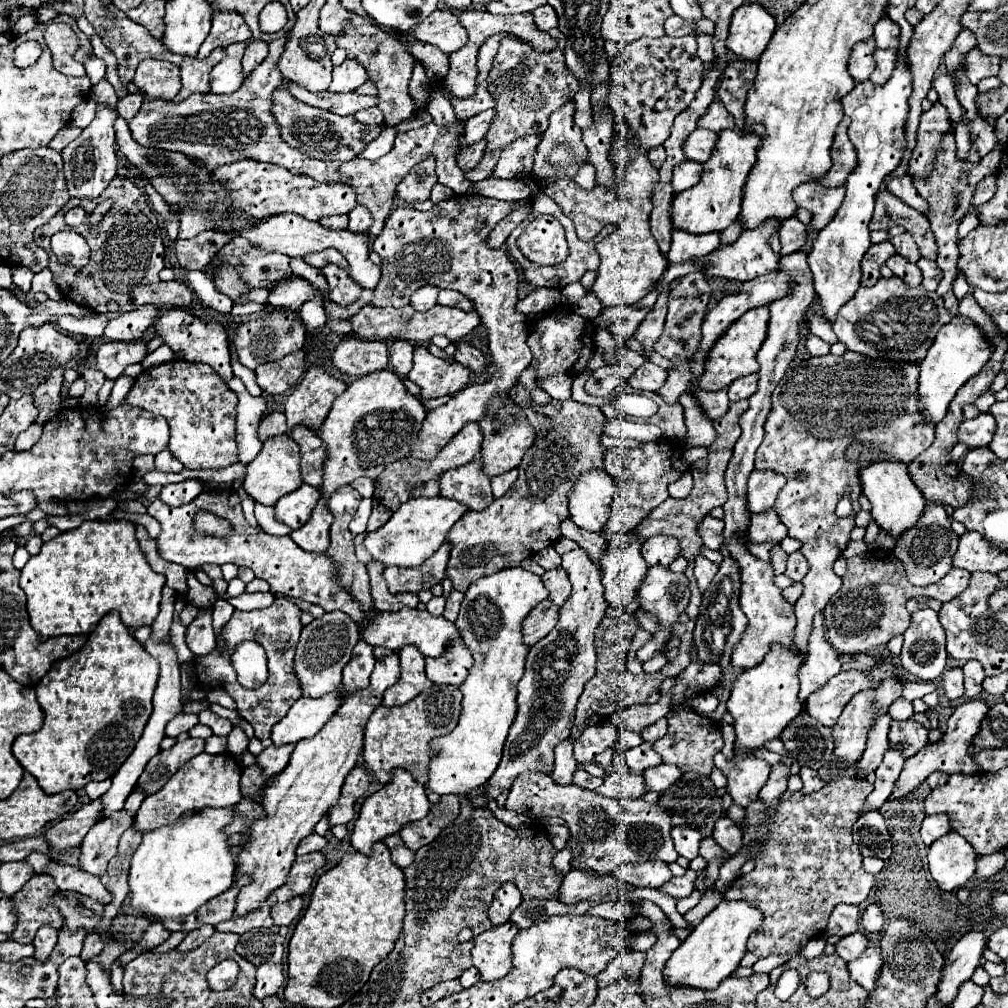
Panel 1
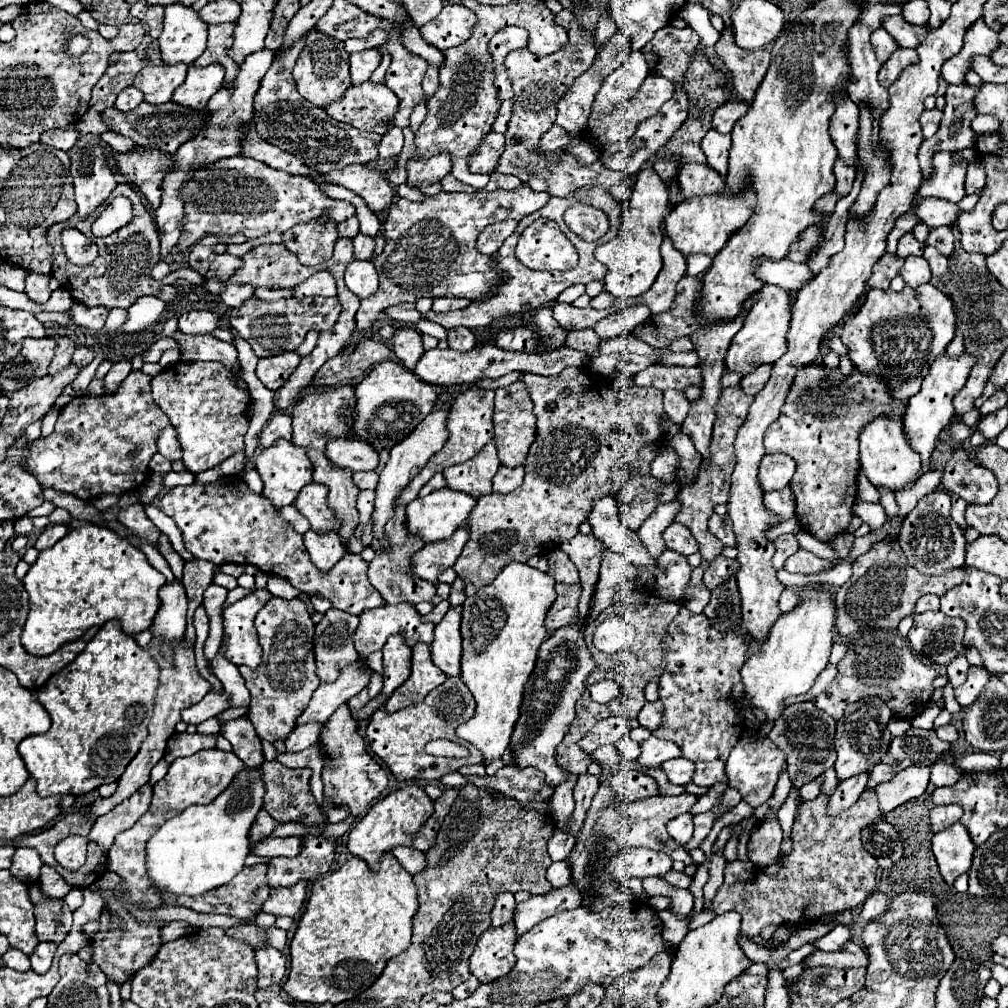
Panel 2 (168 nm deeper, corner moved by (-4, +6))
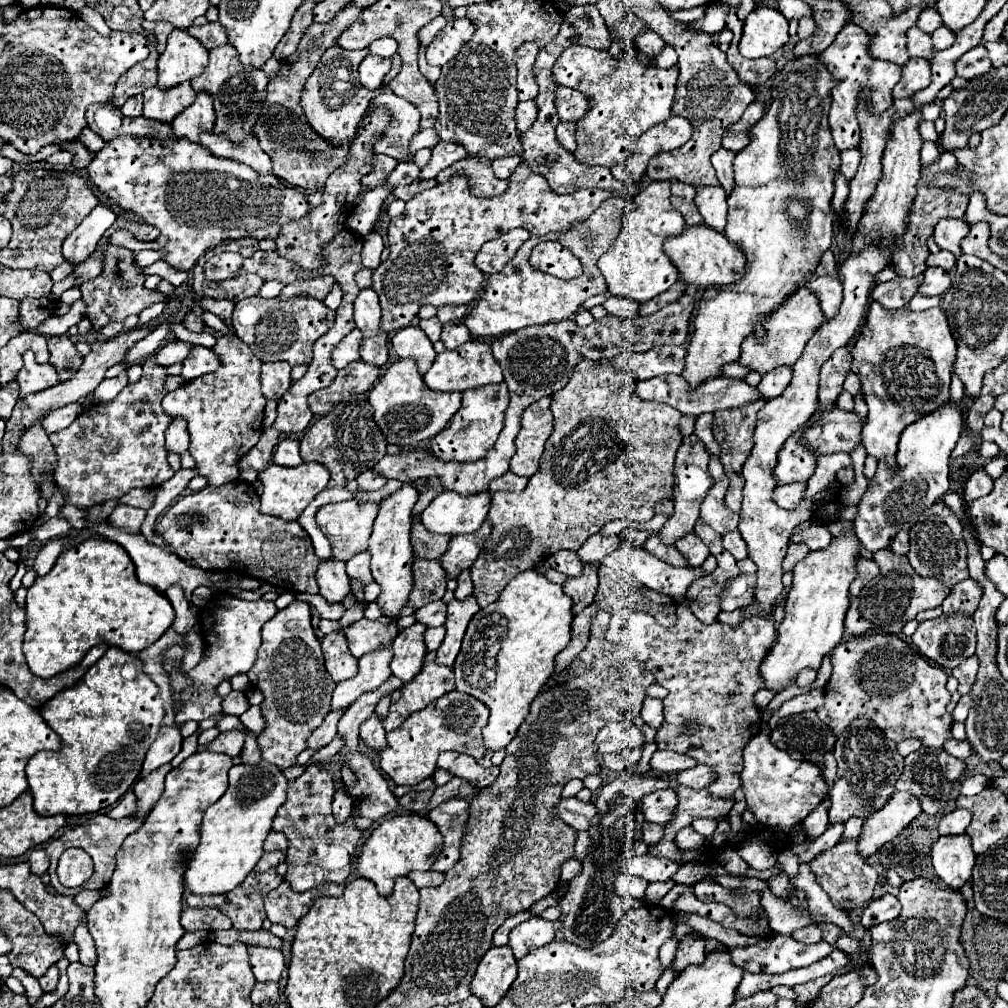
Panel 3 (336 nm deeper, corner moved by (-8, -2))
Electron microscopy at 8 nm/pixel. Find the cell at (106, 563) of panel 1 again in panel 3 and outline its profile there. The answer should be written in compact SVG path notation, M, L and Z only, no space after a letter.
M88 539L64 551L52 571L46 577L38 577L28 589L24 655L34 675L50 679L78 665L82 657L100 643L108 643L126 653L140 653L158 641L172 621L174 609L170 607L170 601L150 585L138 581L134 563L130 563L130 557L126 551L122 551L122 547L118 547L118 543L110 543L106 539Z

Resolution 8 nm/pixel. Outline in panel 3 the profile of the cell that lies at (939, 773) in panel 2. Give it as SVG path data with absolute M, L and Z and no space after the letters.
M975 775L962 781L960 793L964 796L974 796L979 794L989 785L989 779L984 775Z

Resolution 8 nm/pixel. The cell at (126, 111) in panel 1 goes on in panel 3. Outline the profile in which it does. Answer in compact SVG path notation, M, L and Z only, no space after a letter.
M142 95L130 97L130 99L124 103L122 113L124 113L126 117L140 117L140 115L142 115Z

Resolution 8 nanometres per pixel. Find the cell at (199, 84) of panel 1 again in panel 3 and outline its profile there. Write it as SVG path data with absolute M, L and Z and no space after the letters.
M198 93L196 101L172 121L174 137L186 137L194 143L200 143L200 133L212 131L212 127L214 127L214 107L210 95L206 93Z

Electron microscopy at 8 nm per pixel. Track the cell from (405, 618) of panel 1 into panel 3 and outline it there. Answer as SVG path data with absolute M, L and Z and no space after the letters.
M380 617L374 621L360 619L350 627L346 627L344 635L348 641L350 653L356 659L360 659L362 655L374 651L374 647L388 645L398 635L398 627L396 623L390 623L386 617Z

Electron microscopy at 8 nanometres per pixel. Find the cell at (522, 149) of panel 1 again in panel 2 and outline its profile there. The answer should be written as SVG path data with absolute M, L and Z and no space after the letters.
M552 125L552 127L542 135L536 151L540 151L540 153L542 153L542 151L548 151L548 153L552 153L552 151L564 151L564 147L570 143L570 139L572 139L572 135L566 135L566 131L562 131L562 127Z

